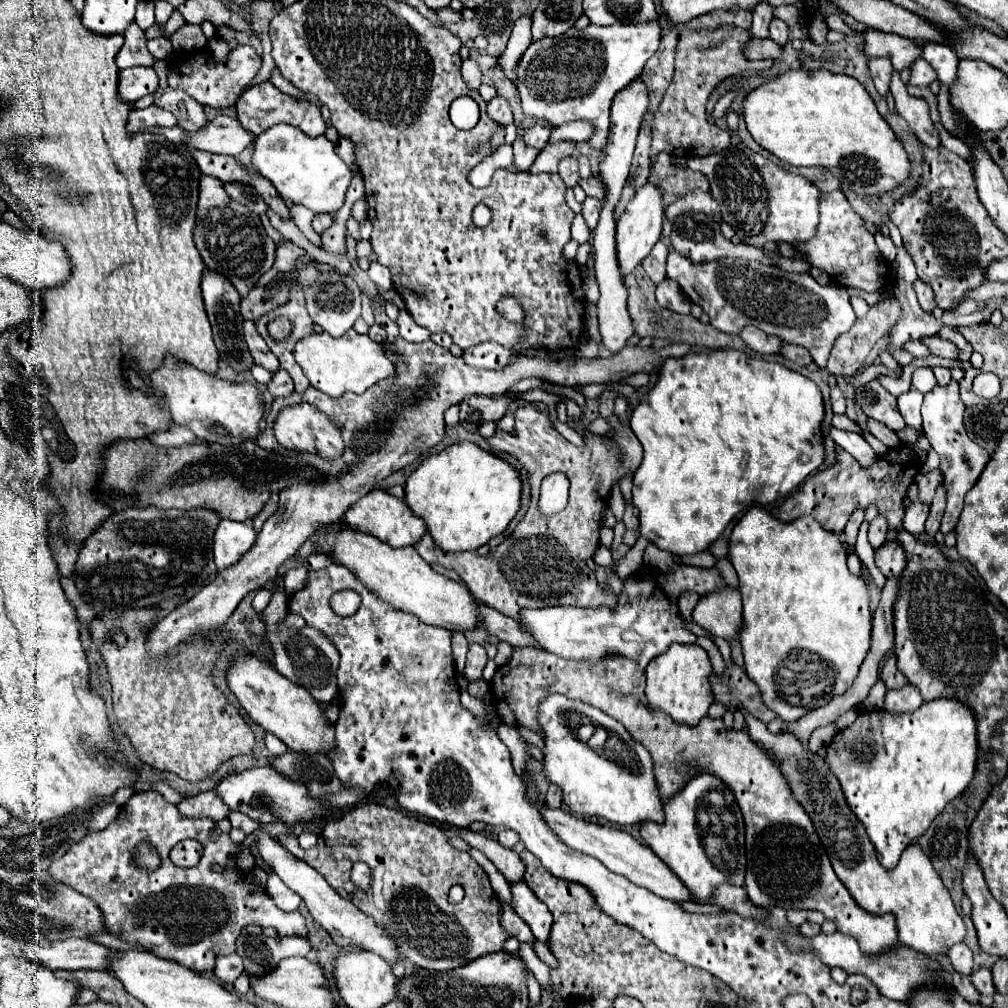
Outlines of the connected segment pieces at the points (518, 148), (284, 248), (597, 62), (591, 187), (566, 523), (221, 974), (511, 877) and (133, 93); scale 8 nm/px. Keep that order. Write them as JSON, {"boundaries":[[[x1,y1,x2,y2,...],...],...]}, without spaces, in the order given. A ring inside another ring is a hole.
{"boundaries":[[[518,129,518,139,514,141,514,169,516,171,528,171,530,165,534,163,536,155,538,155,538,149,532,149,532,147,526,147,522,143,522,131]],[[290,239,280,241,280,243,276,245,276,261,274,261,271,270,264,273,264,275,256,281,254,287,264,287,264,285,270,283,280,271,290,271,292,265,294,265,294,261,296,261,296,257,303,255,306,255,305,250,296,247]],[[588,25,586,29,568,29,560,37,534,41,522,61,516,65,516,97,524,117,560,127,572,121,588,121,594,133,586,141,590,149,602,151,608,143,608,109,614,95,634,81,644,63,656,53,660,43,660,25]],[[592,177,592,179,588,179,588,181,580,181,580,187,586,191,586,195,588,197,596,197,596,199,604,199,604,185,602,185,602,181,600,179,596,179,596,177]],[[526,403,514,411,516,435,496,433,488,439,488,445,496,453,514,457,526,471,530,481,530,505,524,519,516,525,514,533,504,539,486,557,476,555,476,551,466,553,444,553,436,549,432,537,426,533,416,541,414,549,426,559,426,563,440,563,446,569,456,571,472,595,498,609,500,613,518,619,521,609,540,609,556,605,576,605,576,607,608,607,616,609,616,595,612,589,602,589,594,571,586,565,600,547,602,515,608,507,612,489,626,477,634,475,642,461,642,445,632,433,632,429,618,417,608,417,612,431,598,435,584,427,584,447,574,447,568,443,550,423,548,415,538,407],[564,473,570,481,570,501,568,507,554,515,542,517,538,513,538,491,540,481,546,475]],[[232,953,232,955,224,955,224,957,216,959,214,973,224,985,232,985,244,973,244,967,242,967,240,957,236,953]],[[452,829,452,831,458,833,470,847,476,847,478,851,482,851,508,881,522,881,524,863,520,861,518,853,502,847,496,839,490,839,482,833,474,833,474,831,468,831,468,829,458,829,458,831]],[[130,67,120,71,118,95,122,101,134,103,144,95,154,93,159,87,159,78,150,67]]]}

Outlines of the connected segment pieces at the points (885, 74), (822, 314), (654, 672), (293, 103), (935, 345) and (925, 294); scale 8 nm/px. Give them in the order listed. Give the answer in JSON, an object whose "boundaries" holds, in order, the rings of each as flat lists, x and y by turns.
{"boundaries":[[[870,59,868,61,868,67,870,67,870,75,872,75,872,81,878,89,878,93,882,97,888,97,888,91,890,91,890,77,892,77,892,63,888,59]],[[678,251,668,253,666,273,682,287,682,291,690,297,692,303,698,303,704,309,704,313,710,317,710,325,716,327,718,331,740,333,744,327,756,325,758,329,770,335,776,335,786,343,806,347,820,369,826,367,834,341,840,335,848,333,856,323,856,315,844,287,840,285,822,287,810,277,810,273,788,273,788,271,782,273,782,269,764,267,760,263,742,261,742,259,720,259,720,261,710,261,702,265,702,263,692,263,690,259,682,257]],[[672,643,670,651,654,657,646,667,646,699,650,709,670,715,676,723,696,725,714,703,706,677,710,673,712,665,702,647]],[[270,81,252,85,250,89,246,89,240,95,240,99,236,103,236,117,244,125,244,129,248,133,252,133,254,137,264,133,264,129,272,127,274,123,294,125,294,127,302,129,304,133,308,133,308,137,320,137,326,131,326,123,324,123,324,119,320,115,320,109,316,105,312,105,312,103,298,103,294,97,280,93]],[[932,335,932,337,924,337,922,343,926,343,930,347,930,351,938,357,944,357,944,359,958,359,960,357,960,349,952,343,952,341,946,341,946,339,940,339,938,335]],[[914,281,914,291,916,291,918,303,920,303,920,307,924,309,924,313,932,313,934,307,936,307,932,287,930,287,928,283,924,283,924,281]]]}

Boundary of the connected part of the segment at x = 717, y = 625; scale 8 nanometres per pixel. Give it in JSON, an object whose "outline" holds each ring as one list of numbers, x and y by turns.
{"outline":[[724,587,698,599,692,621,714,637,732,639,742,621,742,595,736,587]]}

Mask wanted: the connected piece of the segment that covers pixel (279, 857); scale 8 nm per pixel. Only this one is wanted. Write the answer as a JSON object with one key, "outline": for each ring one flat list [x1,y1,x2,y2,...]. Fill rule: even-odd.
{"outline":[[258,831,254,835,254,847,256,847,256,853,258,853,258,861,262,861,262,867,274,871,294,893,298,893,302,897,302,901,306,903,314,921,318,925,322,925,340,947,354,945,354,947,378,953,386,961,396,961,398,959,396,945,388,939,384,929,376,927,370,917,366,917,362,911,358,911,350,901,342,899,316,869,312,869,308,863,294,857,288,849,284,849,280,845,280,841,276,841,276,837,272,837,266,831]]}

